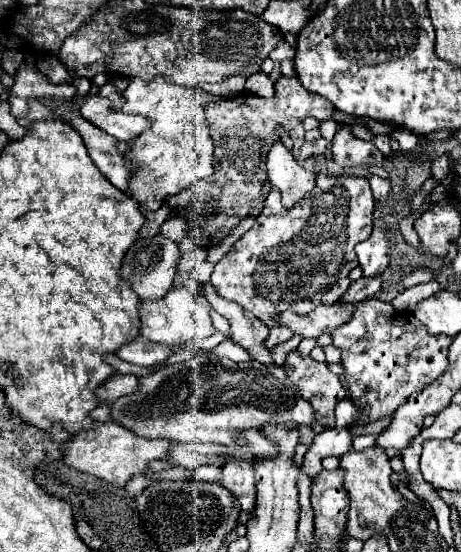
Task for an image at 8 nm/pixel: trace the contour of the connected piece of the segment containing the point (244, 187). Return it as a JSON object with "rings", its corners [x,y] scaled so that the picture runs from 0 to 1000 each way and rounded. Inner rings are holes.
{"rings":[[[605,141],[597,149],[597,174],[592,178],[562,178],[549,170],[514,170],[505,178],[484,178],[471,185],[453,185],[445,192],[453,243],[466,261],[462,283],[462,319],[453,326],[436,326],[436,359],[432,366],[466,362],[475,370],[475,388],[453,391],[440,409],[440,431],[432,449],[458,449],[479,442],[505,413],[536,391],[557,391],[570,380],[570,366],[588,348],[588,333],[579,326],[579,275],[584,268],[605,257],[605,232],[623,243],[653,225],[666,210],[688,217],[718,217],[722,192],[709,178],[692,170],[666,167],[653,149],[636,141]]]}

